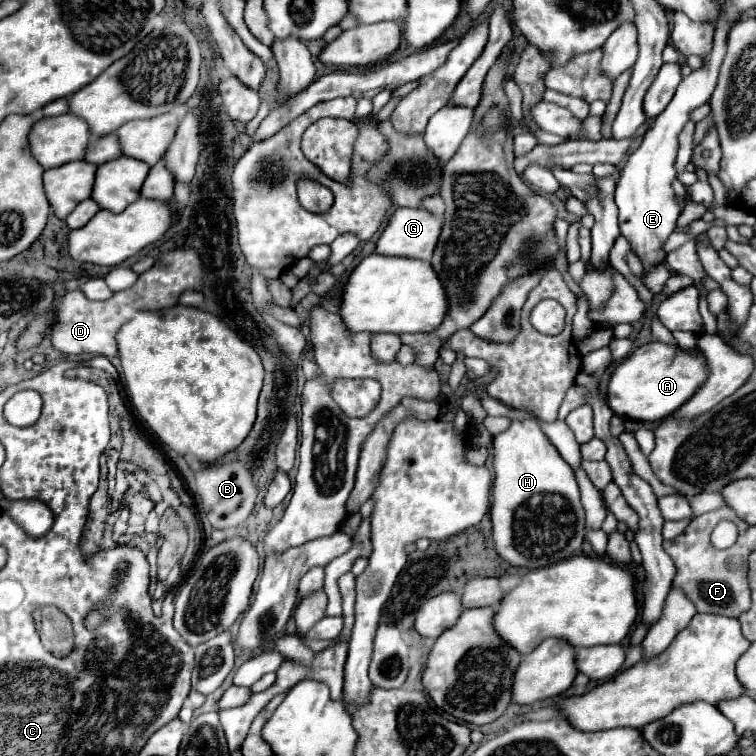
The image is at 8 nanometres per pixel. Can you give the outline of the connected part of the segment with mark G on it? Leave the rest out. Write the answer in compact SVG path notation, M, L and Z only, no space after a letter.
M397 208L379 238L375 252L383 256L431 260L441 226L443 220L429 214L425 208Z

